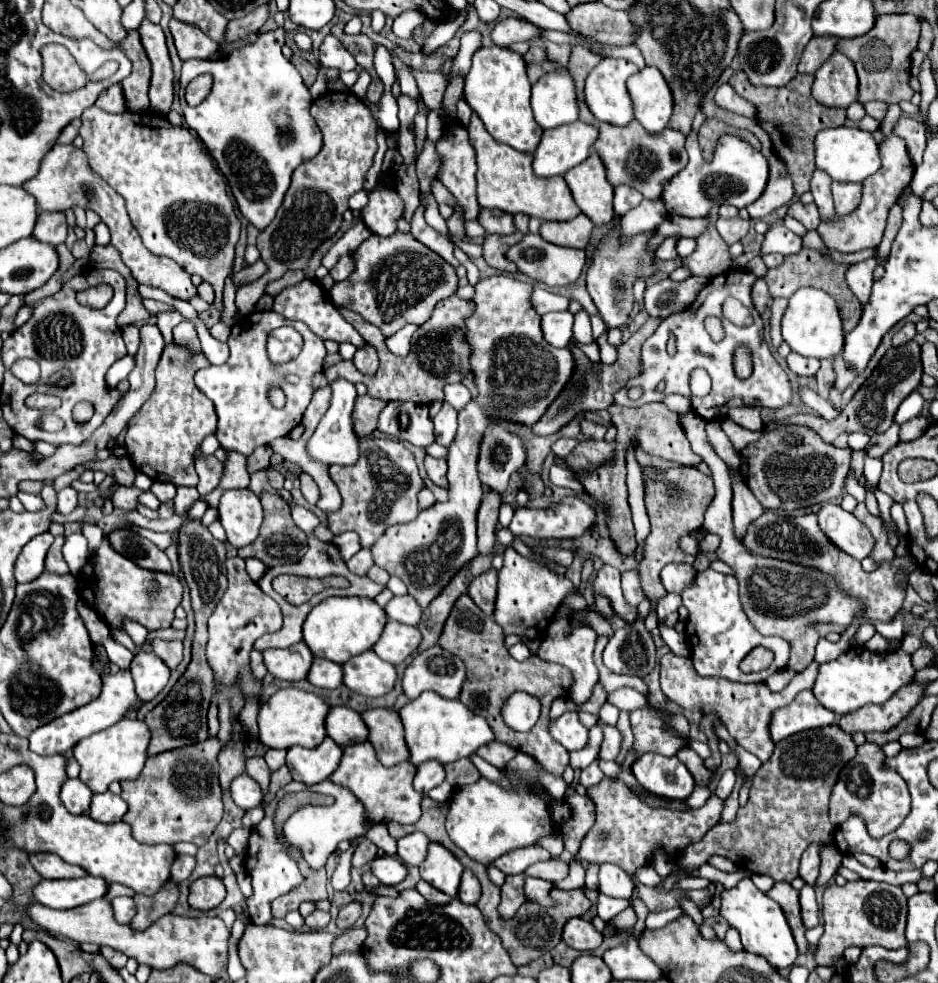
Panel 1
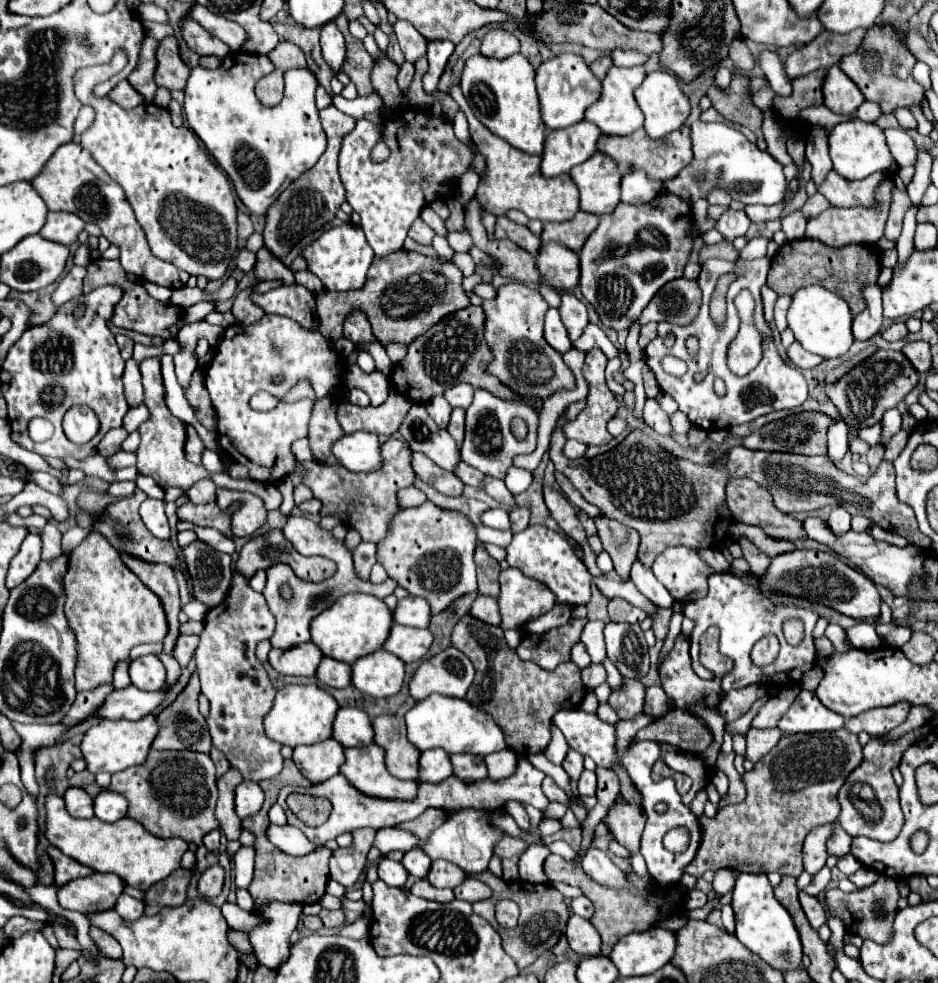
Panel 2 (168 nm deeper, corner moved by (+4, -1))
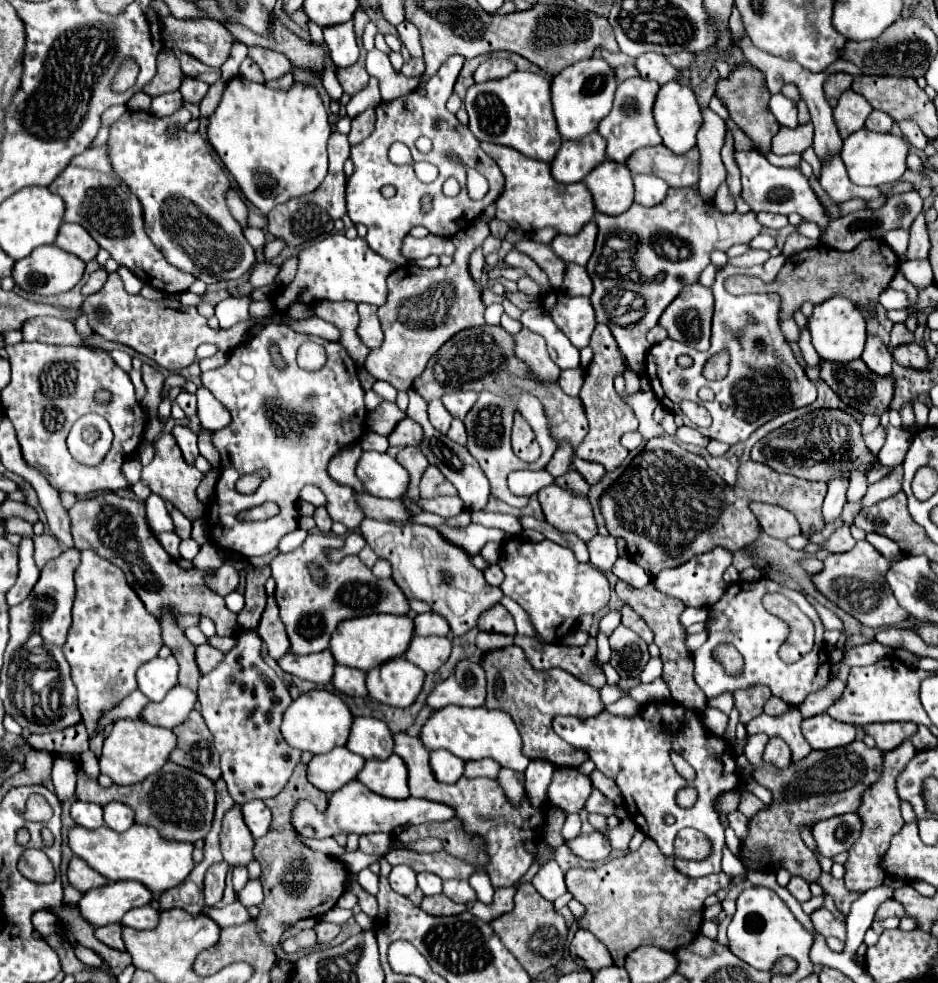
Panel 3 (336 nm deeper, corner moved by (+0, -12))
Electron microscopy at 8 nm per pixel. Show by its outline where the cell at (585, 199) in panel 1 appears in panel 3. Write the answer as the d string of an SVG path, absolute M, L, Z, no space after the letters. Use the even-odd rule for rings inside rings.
M608 159L600 163L600 167L596 167L584 183L594 197L596 211L600 213L620 215L634 203L632 173L626 165Z

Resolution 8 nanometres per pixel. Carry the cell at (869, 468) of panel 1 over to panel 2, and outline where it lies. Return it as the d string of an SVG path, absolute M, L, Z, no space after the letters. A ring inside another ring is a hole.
M890 408L888 412L884 412L880 444L886 444L896 432L900 432L900 428L902 428L902 414L898 412L898 408Z

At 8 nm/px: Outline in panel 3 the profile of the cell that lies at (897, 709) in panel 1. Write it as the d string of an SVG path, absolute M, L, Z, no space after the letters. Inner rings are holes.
M870 723L864 729L876 739L878 749L892 751L896 749L896 745L910 739L918 727L914 723Z

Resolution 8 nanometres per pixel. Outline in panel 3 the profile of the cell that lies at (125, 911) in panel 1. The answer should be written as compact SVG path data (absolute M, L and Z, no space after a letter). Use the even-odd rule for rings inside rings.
M136 907L136 909L130 909L122 923L126 927L132 927L132 929L154 929L160 921L160 911L156 911L154 907Z

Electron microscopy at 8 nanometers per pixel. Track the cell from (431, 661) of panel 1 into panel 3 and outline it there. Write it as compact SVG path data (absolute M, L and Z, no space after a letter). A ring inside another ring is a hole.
M460 661L454 673L438 683L434 691L428 695L428 705L438 711L446 705L460 707L482 707L486 699L486 675L480 663L476 661Z

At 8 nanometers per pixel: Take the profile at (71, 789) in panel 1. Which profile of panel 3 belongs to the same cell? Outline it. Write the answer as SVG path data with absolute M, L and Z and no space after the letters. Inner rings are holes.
M74 801L72 809L70 809L72 819L86 827L86 829L98 829L104 825L104 817L102 817L102 807L96 803L86 803L86 801Z

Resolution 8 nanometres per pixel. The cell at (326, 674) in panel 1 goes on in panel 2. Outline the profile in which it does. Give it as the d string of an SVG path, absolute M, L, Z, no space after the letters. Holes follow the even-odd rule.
M324 656L316 670L316 678L330 688L346 688L350 684L350 664Z

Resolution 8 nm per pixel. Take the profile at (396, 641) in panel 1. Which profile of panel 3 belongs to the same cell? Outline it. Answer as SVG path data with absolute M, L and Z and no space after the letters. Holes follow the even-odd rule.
M416 635L404 653L408 661L422 667L426 673L438 671L450 657L452 641L450 637L420 637Z

